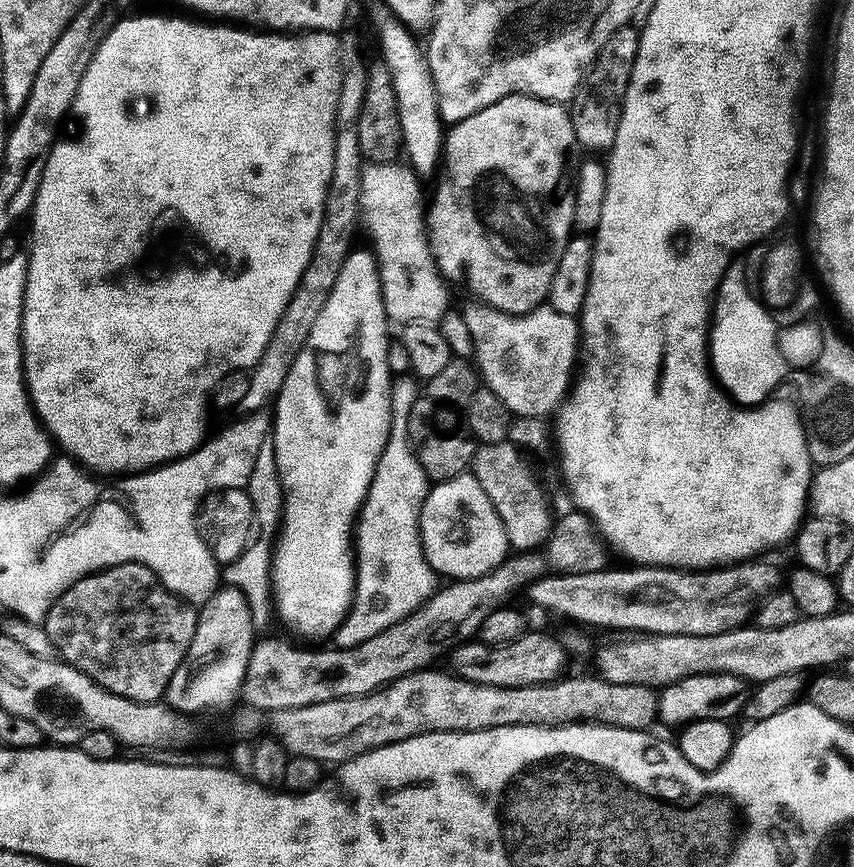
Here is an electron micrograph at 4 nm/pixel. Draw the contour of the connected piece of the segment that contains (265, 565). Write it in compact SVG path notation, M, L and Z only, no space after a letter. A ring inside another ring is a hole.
M271 435L262 438L262 447L258 450L258 462L254 462L254 470L252 477L247 482L246 491L250 502L253 503L255 527L258 529L259 535L251 541L250 545L235 561L223 569L222 580L225 585L239 589L250 606L253 621L260 622L260 620L267 618L268 612L270 616L270 609L274 604L270 575L274 547L273 537L277 535L282 515L282 493L280 481L276 475L276 455L274 454L274 442ZM260 532L264 536L260 536Z

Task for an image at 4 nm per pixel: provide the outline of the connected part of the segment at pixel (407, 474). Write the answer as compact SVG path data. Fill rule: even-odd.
M412 374L397 375L392 381L392 429L354 528L358 580L368 591L368 612L376 619L370 626L372 632L381 632L386 627L385 621L401 620L422 607L438 587L437 573L428 565L420 542L420 511L430 481L408 439L410 406L418 399L416 384L417 377ZM392 599L396 599L396 604ZM383 616L385 621L380 621Z

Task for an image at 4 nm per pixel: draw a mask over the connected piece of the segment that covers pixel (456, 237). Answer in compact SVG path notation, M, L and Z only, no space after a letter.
M507 96L474 114L470 118L459 120L447 129L442 149L442 175L440 186L426 208L426 231L428 245L432 247L432 258L437 268L445 277L460 276L464 272L464 280L473 292L477 301L490 308L505 312L511 316L521 316L530 310L541 307L548 299L550 278L554 278L554 270L558 270L558 262L566 250L568 241L573 239L574 229L574 163L572 164L572 148L577 147L574 126L569 109L563 103L551 100L540 100L537 96Z

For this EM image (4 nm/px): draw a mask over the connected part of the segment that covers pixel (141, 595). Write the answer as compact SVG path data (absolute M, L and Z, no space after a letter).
M119 564L103 572L92 572L70 585L56 599L42 625L57 647L59 659L73 664L99 688L139 704L156 704L165 699L174 670L178 670L190 650L197 615L193 605L175 596L144 564Z

